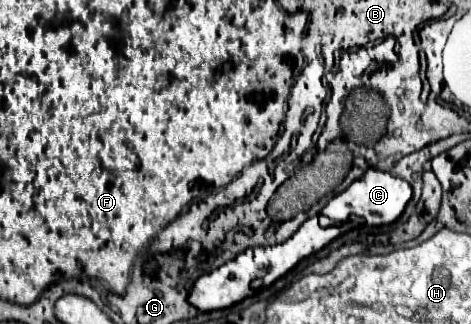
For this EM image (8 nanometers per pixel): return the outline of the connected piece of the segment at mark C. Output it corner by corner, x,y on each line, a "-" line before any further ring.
370,168
362,180
356,180
352,182
344,192
340,192
338,196
334,196
326,206
324,206
324,214
330,218
330,220
336,220
336,228
340,226
346,226
346,218
350,214
354,216
360,216
364,218
370,226
382,226
382,224
390,224
394,222
404,206
408,204
408,200
412,198
412,188
406,180
398,178
398,176
392,176
390,172
382,172
382,170
374,170

